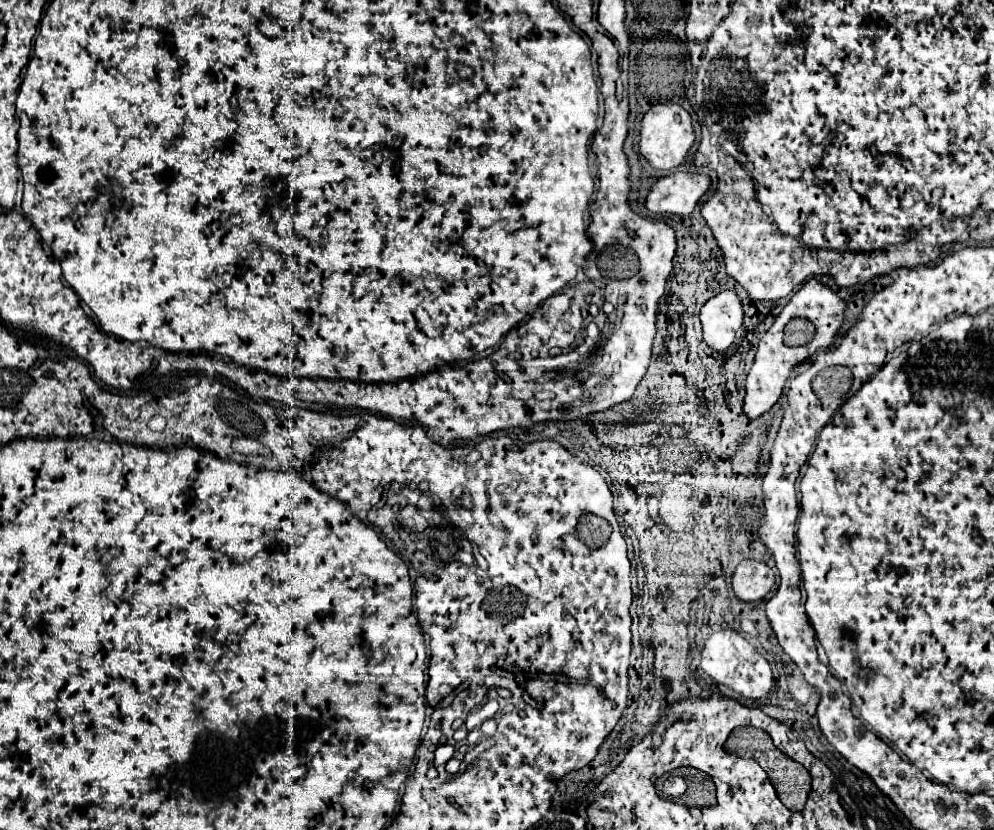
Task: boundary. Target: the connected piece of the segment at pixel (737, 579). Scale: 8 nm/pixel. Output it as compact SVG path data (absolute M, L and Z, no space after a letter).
M745 559L737 565L731 583L733 583L735 595L741 601L759 601L771 591L775 583L775 575L767 567L767 563Z

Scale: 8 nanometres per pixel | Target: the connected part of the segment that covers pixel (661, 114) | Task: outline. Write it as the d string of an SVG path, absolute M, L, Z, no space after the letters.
M659 103L653 105L643 121L641 121L641 133L639 133L639 153L659 171L671 171L685 163L685 157L689 149L695 143L695 131L691 125L691 115L675 103Z

